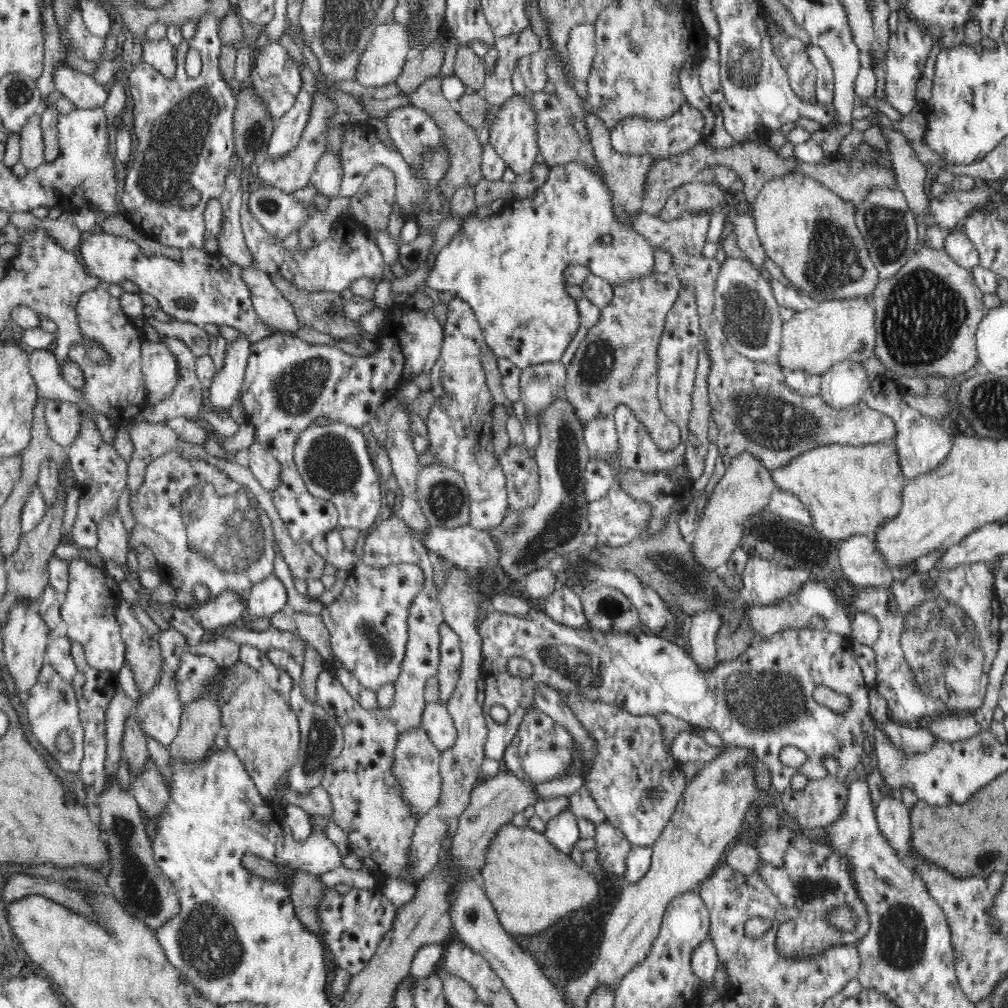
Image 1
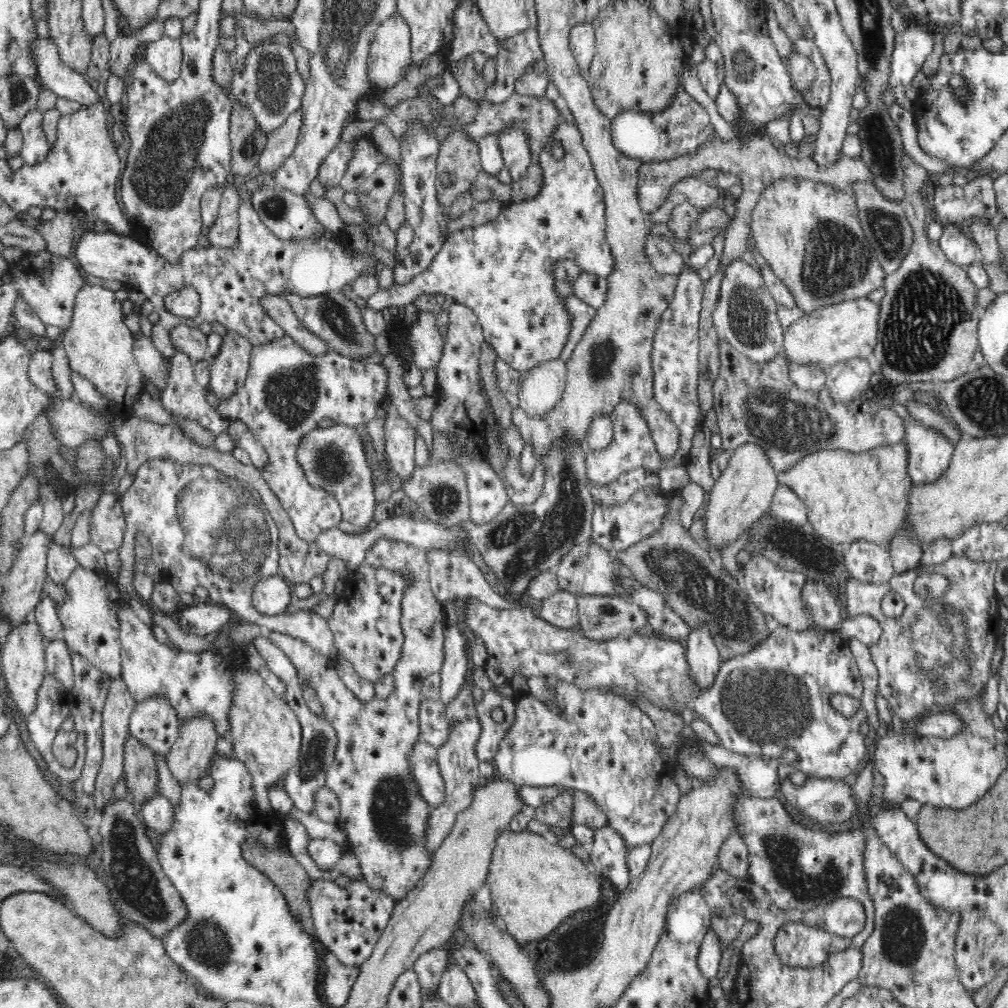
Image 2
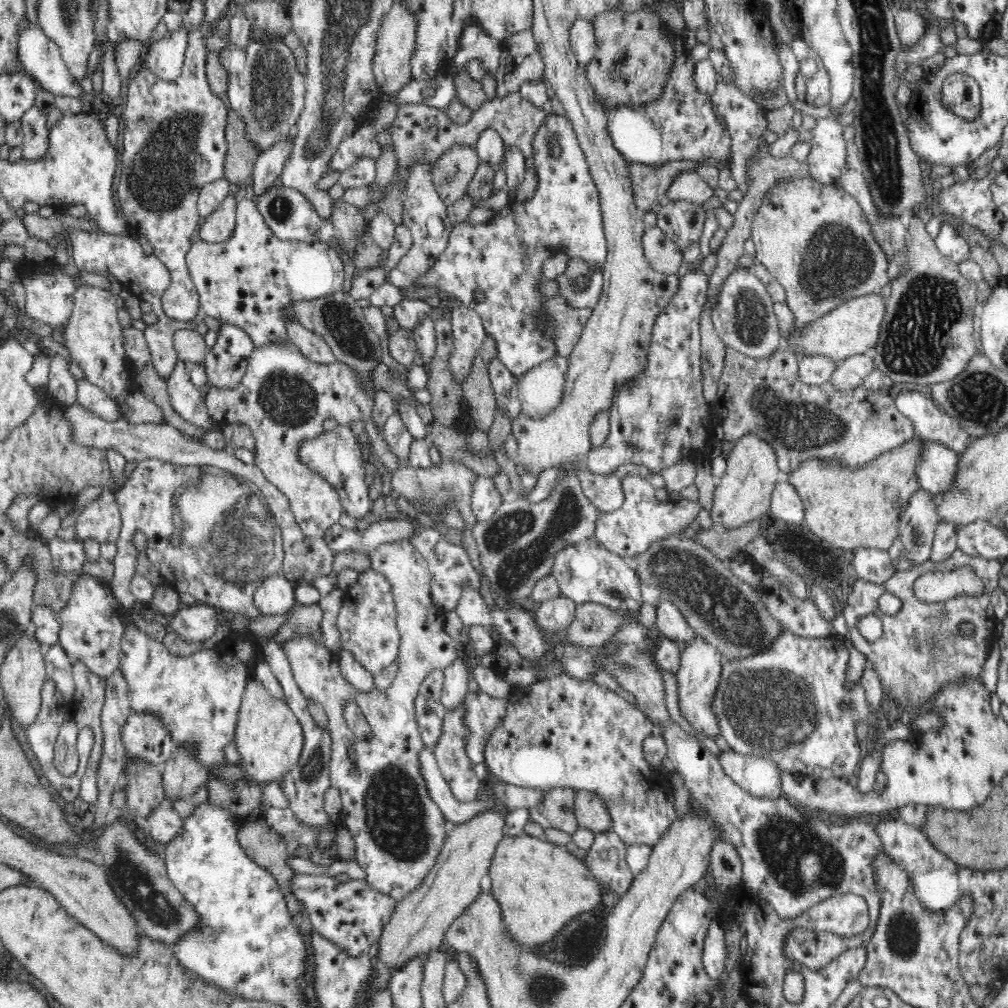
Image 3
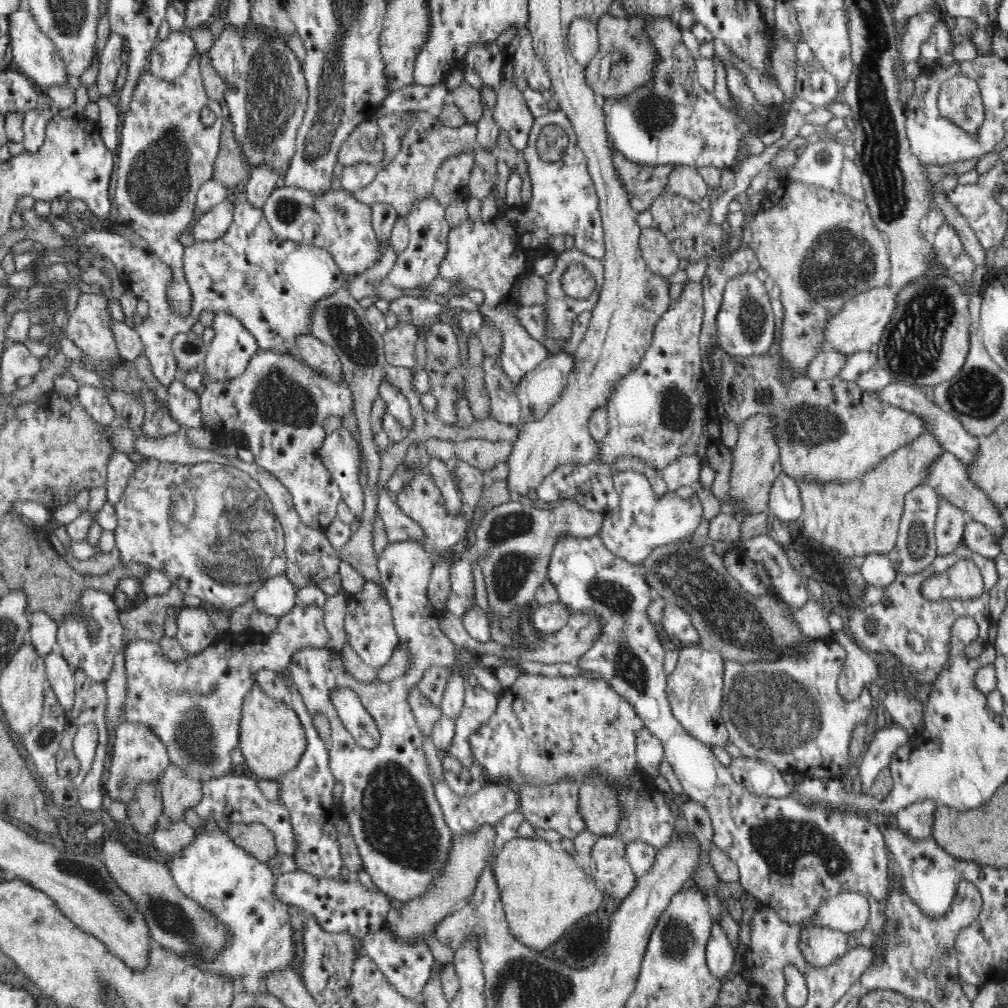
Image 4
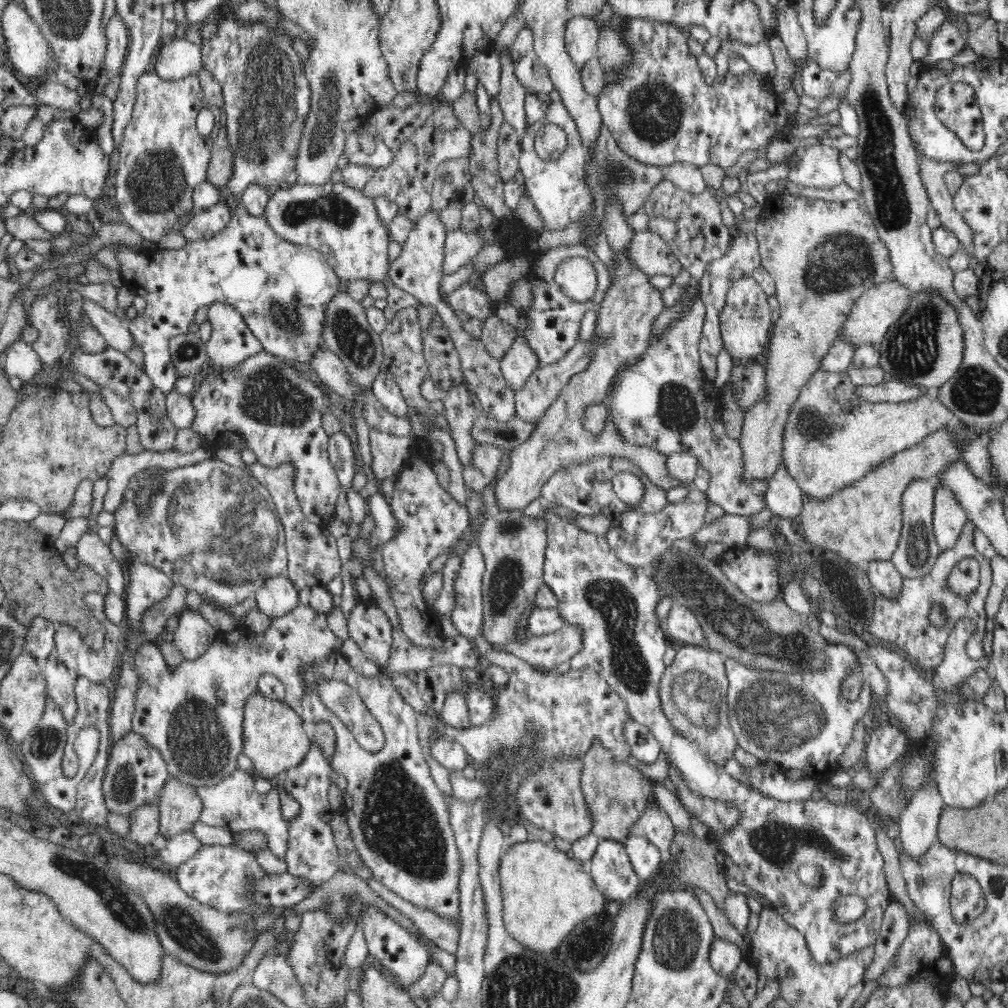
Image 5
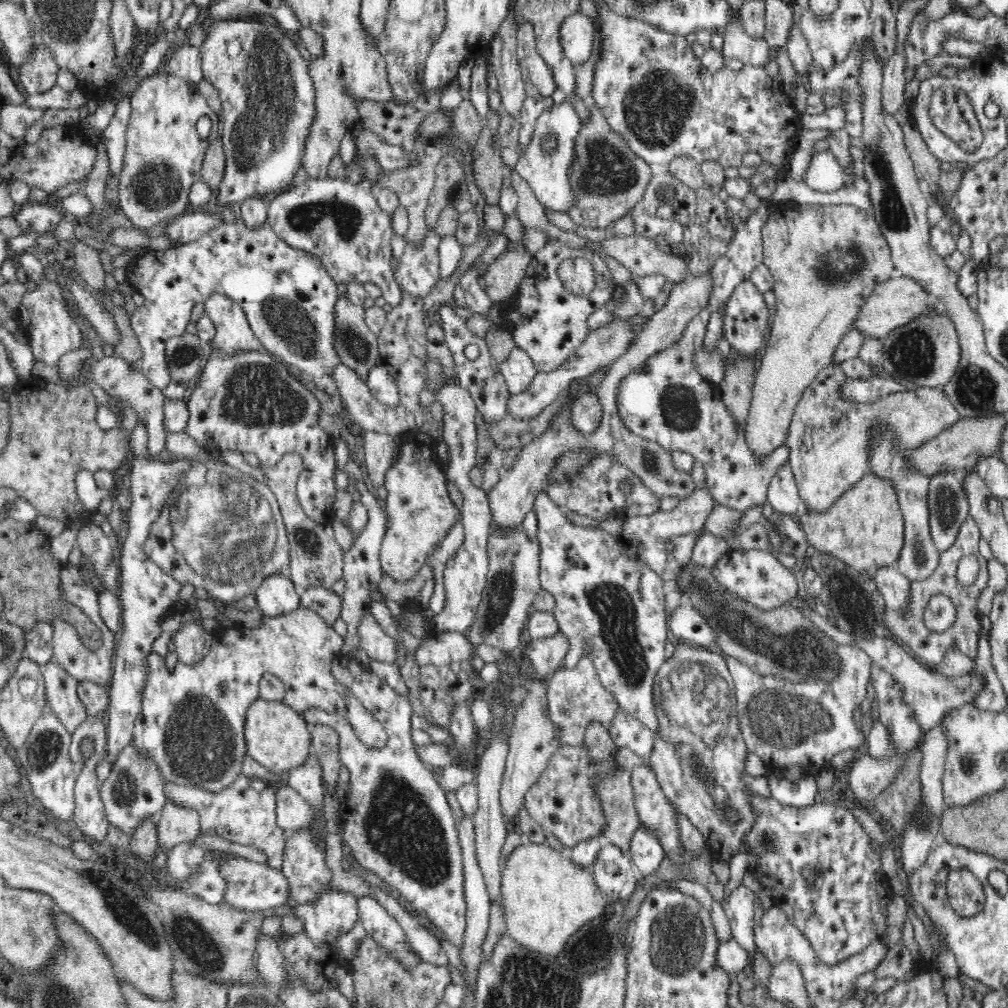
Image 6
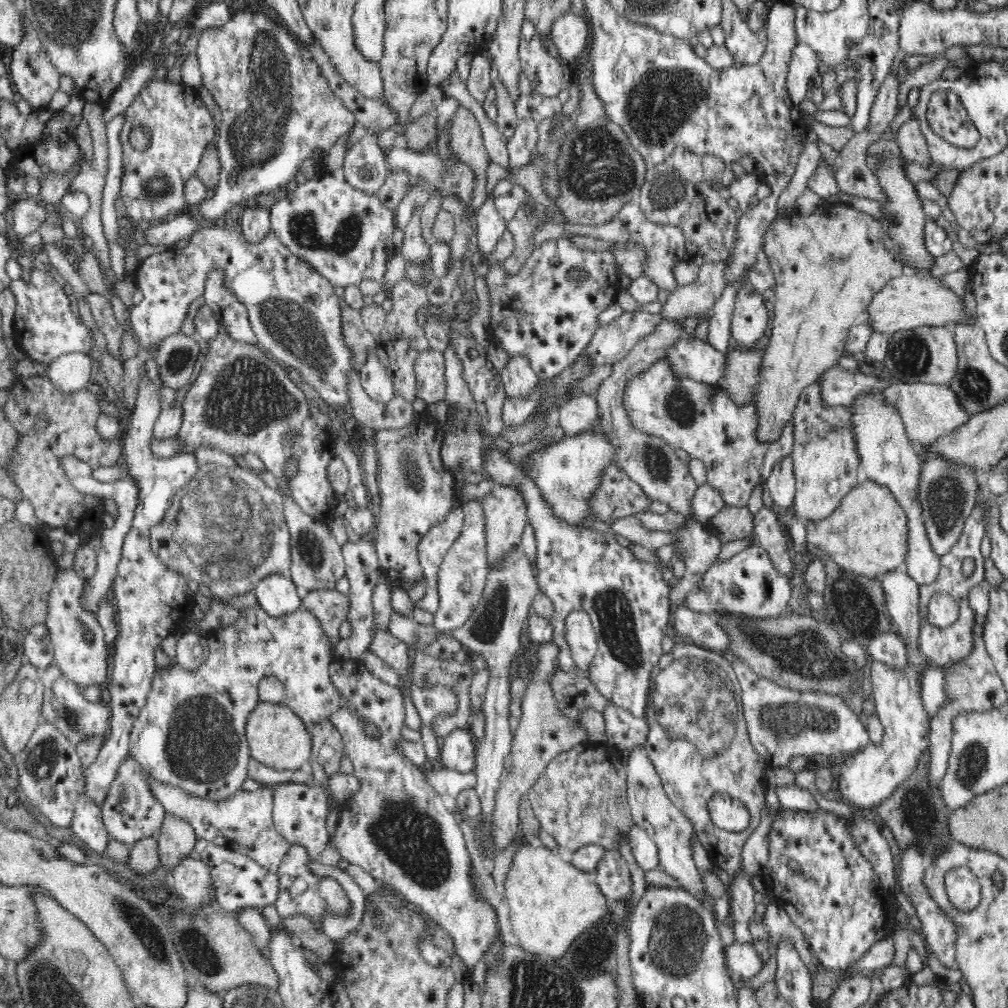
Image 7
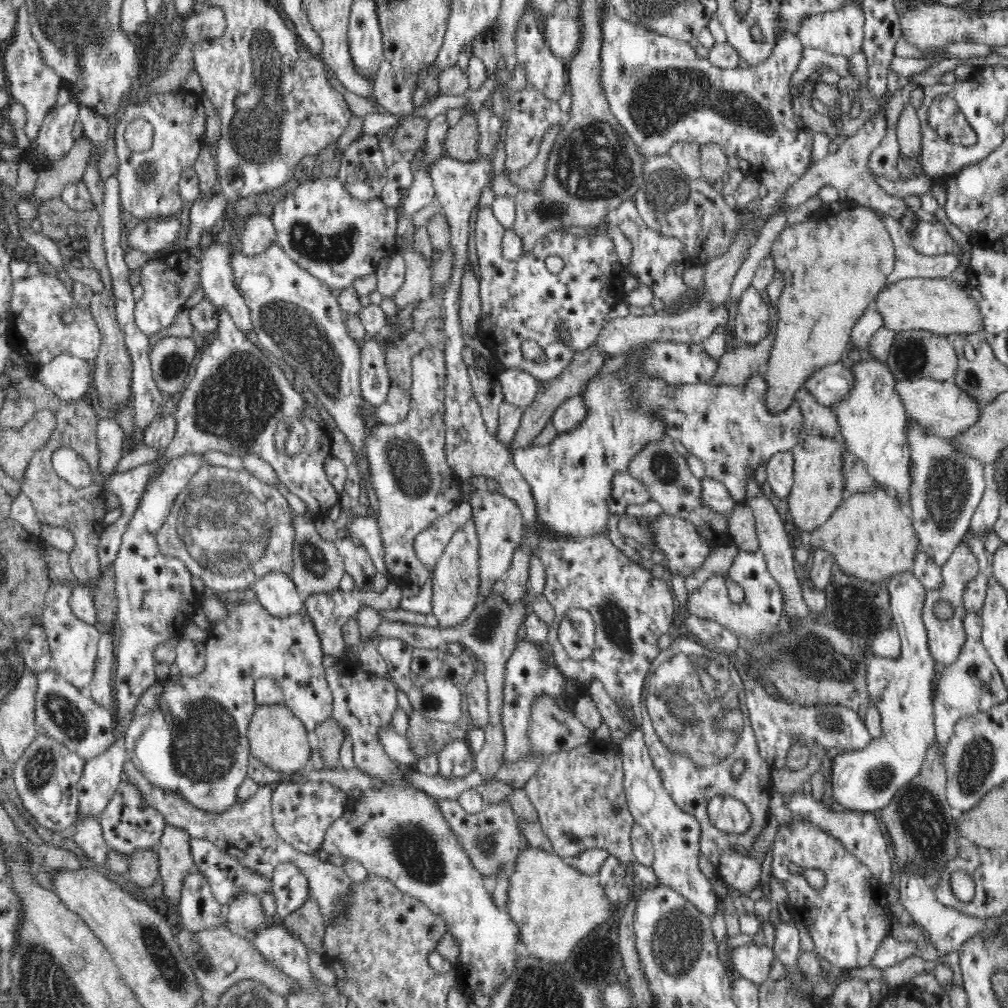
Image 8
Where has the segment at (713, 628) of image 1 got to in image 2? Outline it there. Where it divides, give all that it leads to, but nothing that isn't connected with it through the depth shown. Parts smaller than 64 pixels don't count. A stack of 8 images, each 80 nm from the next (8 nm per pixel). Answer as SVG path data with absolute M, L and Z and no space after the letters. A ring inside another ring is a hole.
M707 626L691 627L686 644L688 649L685 653L690 677L694 683L698 684L698 687L707 689L714 682L723 662L718 647Z

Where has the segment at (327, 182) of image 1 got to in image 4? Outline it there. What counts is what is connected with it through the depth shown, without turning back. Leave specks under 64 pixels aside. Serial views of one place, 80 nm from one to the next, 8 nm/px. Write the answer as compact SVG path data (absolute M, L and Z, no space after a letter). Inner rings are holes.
M374 121L361 122L342 143L337 162L342 166L352 166L367 162L378 167L384 154L380 127Z

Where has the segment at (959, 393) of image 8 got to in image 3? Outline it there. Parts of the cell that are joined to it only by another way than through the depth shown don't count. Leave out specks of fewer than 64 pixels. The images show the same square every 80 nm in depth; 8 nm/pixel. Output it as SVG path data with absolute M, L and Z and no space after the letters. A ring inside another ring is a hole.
M726 347L722 377L718 384L717 400L713 406L717 409L718 422L723 428L724 439L726 439L726 441L730 439L732 443L736 444L744 435L748 434L748 431L754 432L754 435L758 435L758 438L766 441L766 443L770 444L770 447L774 448L778 468L783 475L792 473L793 470L800 468L800 466L808 460L838 461L838 465L846 465L846 469L862 469L866 464L869 464L873 458L880 457L882 454L890 452L890 450L894 450L894 448L898 448L898 446L902 446L902 444L905 444L916 436L913 422L898 410L890 394L883 395L879 393L879 391L874 392L874 390L867 390L863 386L850 388L850 390L837 390L830 382L823 383L821 386L810 386L808 383L802 383L802 380L798 377L797 356L792 352L782 350L771 354L768 359L754 359L753 357L737 353L736 350Z

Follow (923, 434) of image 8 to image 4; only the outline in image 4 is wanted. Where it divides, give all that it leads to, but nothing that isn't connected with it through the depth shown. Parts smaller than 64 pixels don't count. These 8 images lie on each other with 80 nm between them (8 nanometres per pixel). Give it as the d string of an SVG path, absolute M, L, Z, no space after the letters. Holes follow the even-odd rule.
M939 498L935 520L937 554L944 556L954 552L963 539L963 530L967 522L965 512L946 498Z

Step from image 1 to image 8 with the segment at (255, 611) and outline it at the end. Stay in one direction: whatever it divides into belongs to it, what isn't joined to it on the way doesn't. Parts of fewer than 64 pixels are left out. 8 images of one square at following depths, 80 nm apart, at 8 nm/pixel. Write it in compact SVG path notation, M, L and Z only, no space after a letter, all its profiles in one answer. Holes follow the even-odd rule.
M270 572L258 578L255 592L245 590L241 600L249 602L254 599L260 600L270 614L278 617L286 617L304 609L296 586L286 573Z

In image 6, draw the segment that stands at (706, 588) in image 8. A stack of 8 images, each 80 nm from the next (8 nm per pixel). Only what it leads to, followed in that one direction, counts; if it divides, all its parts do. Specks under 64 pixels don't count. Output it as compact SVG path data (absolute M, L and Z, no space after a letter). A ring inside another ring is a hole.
M730 550L713 566L713 576L728 591L737 594L748 605L762 609L762 612L785 607L798 589L792 570L786 568L769 550Z

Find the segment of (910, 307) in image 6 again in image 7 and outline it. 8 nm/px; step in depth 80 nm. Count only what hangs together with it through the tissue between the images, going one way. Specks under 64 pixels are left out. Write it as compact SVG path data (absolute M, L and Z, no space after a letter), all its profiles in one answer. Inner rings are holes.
M898 273L885 284L868 306L866 317L870 317L870 327L876 333L892 335L900 330L914 330L920 326L931 328L953 328L968 324L970 318L963 299L954 291L932 276L919 276L913 273Z

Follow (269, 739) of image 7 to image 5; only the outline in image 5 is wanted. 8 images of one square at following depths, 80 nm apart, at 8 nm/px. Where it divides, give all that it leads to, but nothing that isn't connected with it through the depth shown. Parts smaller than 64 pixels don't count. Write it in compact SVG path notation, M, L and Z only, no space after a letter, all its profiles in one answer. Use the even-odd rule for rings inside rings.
M254 693L243 708L243 753L253 762L252 773L278 781L289 768L298 766L309 753L311 740L302 727L300 713L286 701L275 701Z

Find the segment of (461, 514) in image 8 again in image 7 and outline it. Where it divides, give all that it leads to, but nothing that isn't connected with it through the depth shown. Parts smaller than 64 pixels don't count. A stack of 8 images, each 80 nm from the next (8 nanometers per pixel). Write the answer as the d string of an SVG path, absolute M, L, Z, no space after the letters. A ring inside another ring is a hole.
M453 508L446 520L432 526L418 544L418 558L427 581L427 590L418 602L411 602L412 608L420 608L431 612L434 616L438 610L438 570L446 552L460 536L463 528L463 508Z

